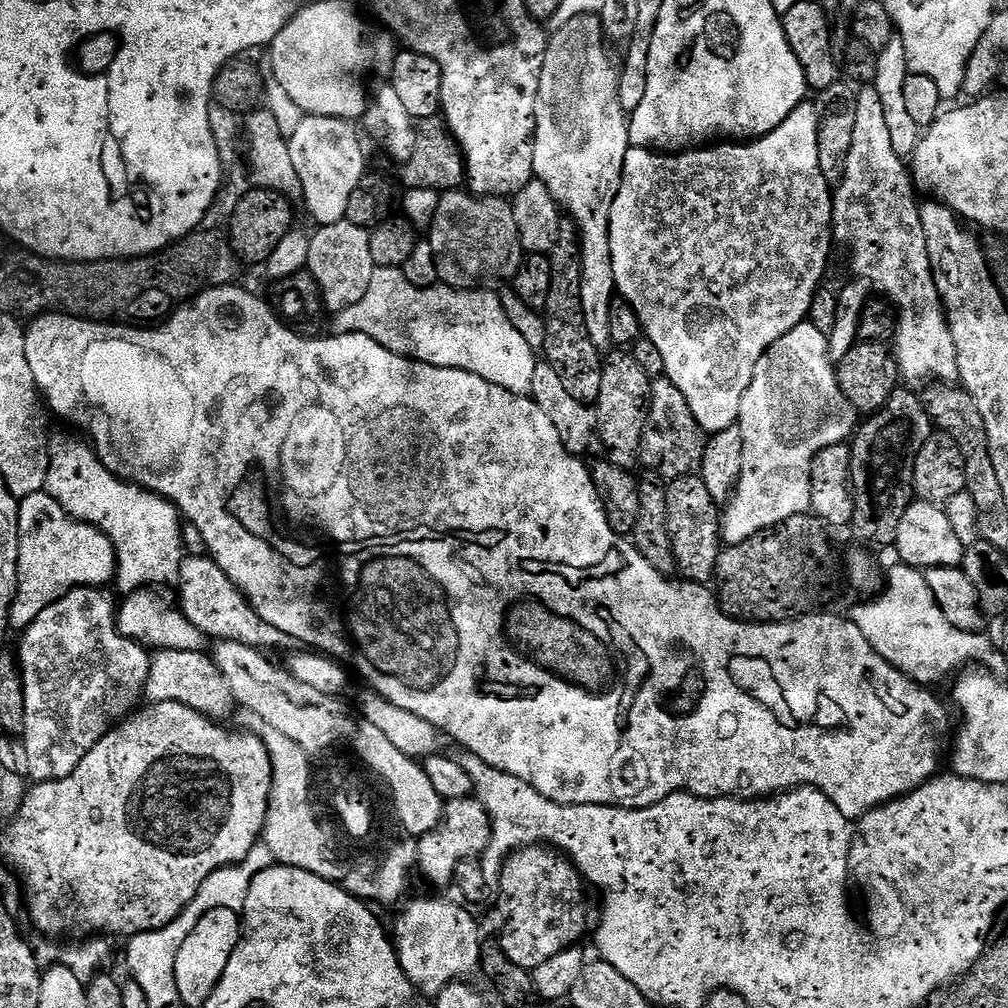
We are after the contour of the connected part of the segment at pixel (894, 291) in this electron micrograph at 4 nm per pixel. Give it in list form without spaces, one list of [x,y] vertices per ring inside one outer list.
[[[861,87],[856,93],[856,105],[854,142],[850,142],[844,176],[835,185],[832,194],[832,239],[837,245],[849,248],[848,260],[852,263],[853,277],[870,286],[873,293],[881,292],[900,311],[896,316],[896,324],[894,320],[896,345],[890,348],[899,379],[908,386],[959,381],[958,350],[954,350],[954,338],[948,329],[948,319],[944,316],[944,303],[940,300],[938,286],[934,286],[930,254],[926,250],[926,230],[922,226],[920,204],[916,200],[918,192],[909,165],[894,150],[894,142],[890,142],[886,110],[882,110],[882,100],[878,98],[876,88]]]

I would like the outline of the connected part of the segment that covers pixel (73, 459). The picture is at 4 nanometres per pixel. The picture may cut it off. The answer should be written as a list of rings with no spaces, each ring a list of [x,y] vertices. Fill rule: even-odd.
[[[60,436],[49,443],[46,491],[67,510],[73,520],[78,520],[81,524],[93,524],[99,532],[110,538],[116,551],[114,584],[121,588],[121,593],[152,590],[157,587],[155,584],[175,585],[179,578],[179,566],[186,557],[184,540],[180,537],[182,517],[176,511],[176,505],[169,500],[163,500],[158,494],[146,491],[145,488],[139,488],[137,484],[119,480],[114,473],[106,470],[95,451],[83,439],[80,440],[67,440]]]

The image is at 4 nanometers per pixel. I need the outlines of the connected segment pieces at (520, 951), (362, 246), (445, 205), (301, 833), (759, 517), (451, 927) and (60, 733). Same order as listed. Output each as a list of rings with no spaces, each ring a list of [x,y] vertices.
[[[533,846],[513,851],[500,872],[498,897],[504,903],[504,929],[498,946],[520,968],[542,966],[546,958],[554,958],[562,950],[579,945],[588,928],[588,900],[584,897],[586,881],[567,856],[547,846]]]
[[[348,220],[319,227],[309,237],[310,251],[307,258],[307,273],[320,288],[325,311],[330,314],[354,306],[366,294],[375,272],[370,253],[369,231]]]
[[[467,190],[444,192],[430,235],[439,283],[457,290],[503,289],[516,277],[526,258],[512,204],[498,196],[474,196]]]
[[[267,726],[259,729],[258,735],[264,741],[272,763],[272,796],[268,799],[268,813],[262,833],[262,842],[270,850],[273,861],[291,868],[310,866],[320,858],[320,831],[311,820],[308,812],[305,788],[307,788],[307,769],[304,760],[307,753],[298,742],[290,742],[286,734]]]
[[[807,322],[794,326],[794,330],[790,330],[790,334],[782,334],[782,338],[778,338],[778,342],[774,342],[774,346],[770,346],[770,350],[766,350],[766,354],[762,354],[762,358],[758,358],[758,366],[754,366],[754,378],[750,378],[750,386],[742,398],[738,425],[742,438],[742,474],[730,499],[723,505],[720,522],[720,534],[723,543],[728,546],[746,542],[746,538],[764,531],[765,528],[775,528],[777,524],[786,522],[786,518],[805,515],[812,507],[810,482],[812,481],[812,463],[814,458],[822,450],[826,450],[830,446],[851,441],[858,427],[856,407],[846,398],[846,394],[842,394],[840,383],[836,377],[834,361],[829,355],[829,337],[822,330],[818,330],[818,326]]]
[[[418,900],[414,904],[408,904],[404,908],[404,913],[396,920],[396,936],[394,932],[394,943],[396,946],[396,956],[400,959],[402,970],[406,974],[406,978],[410,978],[410,982],[416,986],[417,992],[425,998],[435,998],[439,996],[440,991],[453,982],[463,981],[468,978],[472,971],[479,969],[482,964],[482,943],[480,944],[480,928],[476,925],[476,920],[467,912],[467,907],[459,908],[456,904],[451,904],[448,900]]]
[[[74,588],[61,600],[55,600],[50,606],[46,606],[46,610],[42,610],[42,614],[38,614],[38,618],[34,618],[30,627],[23,629],[21,636],[24,637],[20,640],[20,652],[18,651],[20,674],[24,679],[24,693],[26,694],[26,726],[22,743],[24,743],[24,756],[28,759],[29,773],[27,772],[27,775],[29,777],[32,775],[33,781],[43,782],[66,778],[78,766],[78,762],[82,762],[82,758],[86,758],[86,754],[90,754],[90,750],[94,750],[96,743],[107,732],[111,732],[121,720],[137,711],[138,705],[145,699],[144,687],[146,686],[146,678],[150,674],[152,656],[149,649],[145,648],[143,644],[137,644],[135,640],[126,638],[118,630],[116,625],[117,607],[117,601],[115,599],[112,601],[111,594],[104,588]]]

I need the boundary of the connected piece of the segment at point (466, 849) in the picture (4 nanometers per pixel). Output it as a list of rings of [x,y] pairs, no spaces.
[[[475,798],[449,800],[444,806],[444,819],[440,825],[419,837],[416,849],[418,872],[438,887],[444,888],[453,883],[458,862],[479,857],[492,841],[492,823],[484,808]]]

